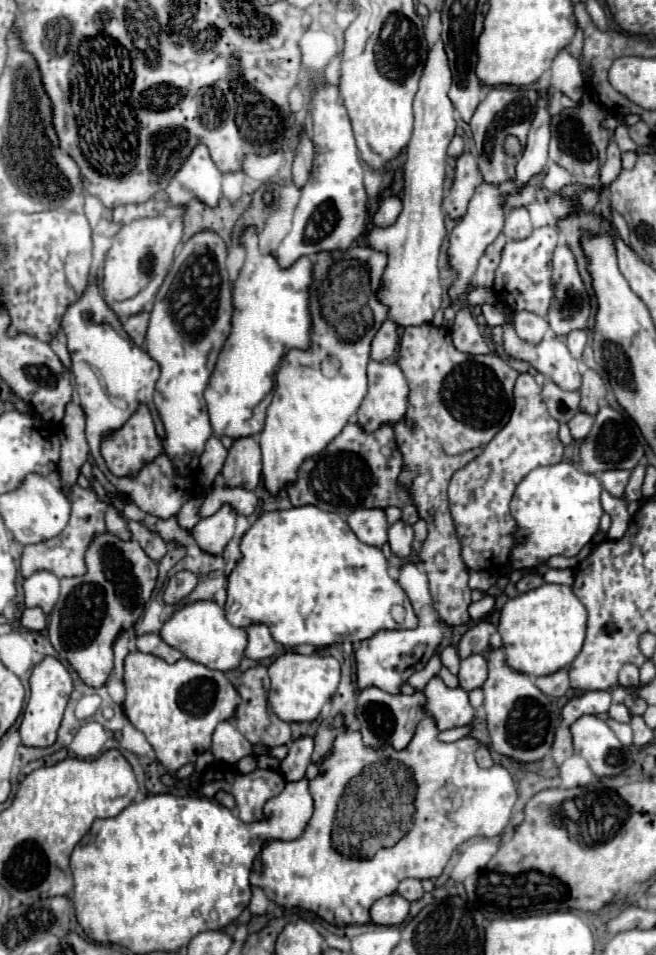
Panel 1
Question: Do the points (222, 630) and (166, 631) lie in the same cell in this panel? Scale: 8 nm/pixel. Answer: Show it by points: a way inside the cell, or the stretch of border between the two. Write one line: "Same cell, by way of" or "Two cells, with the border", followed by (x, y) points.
Same cell, by way of (204, 635)

